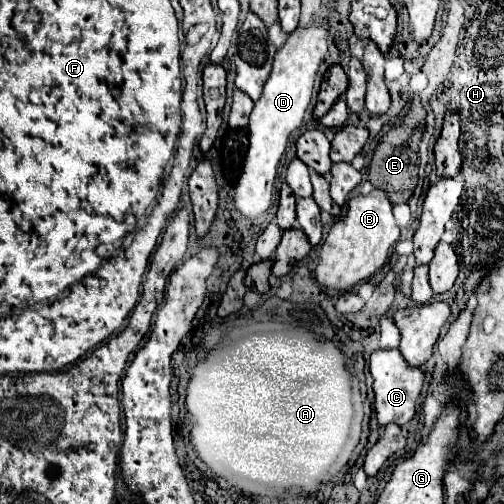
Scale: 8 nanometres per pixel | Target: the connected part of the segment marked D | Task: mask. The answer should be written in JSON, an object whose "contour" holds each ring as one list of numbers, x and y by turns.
{"contour":[[323,23,323,25,309,25,295,29,289,35,285,47,275,55,273,71,265,83,263,95,255,103,249,115,249,127,247,127,249,147,233,195,235,209,247,219,263,215,271,205,277,165,285,153,291,131,295,131,303,121,305,109,311,101,313,81,325,53,327,53,327,25]]}

